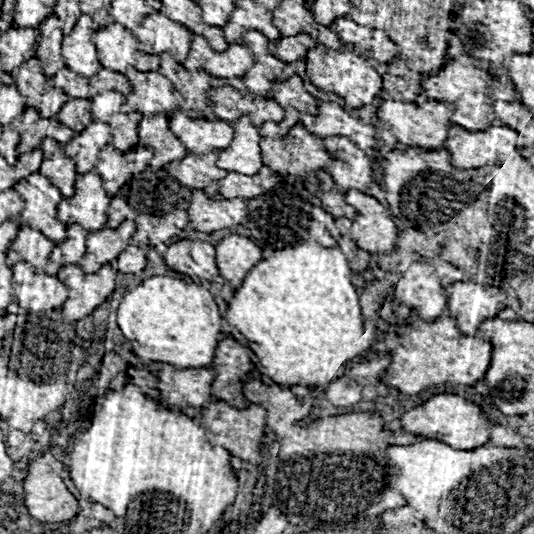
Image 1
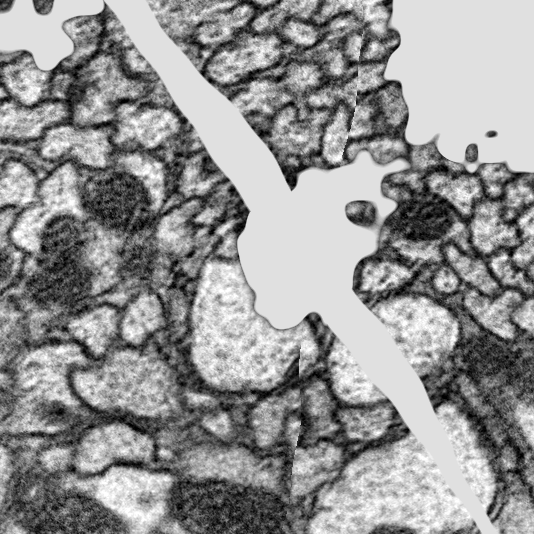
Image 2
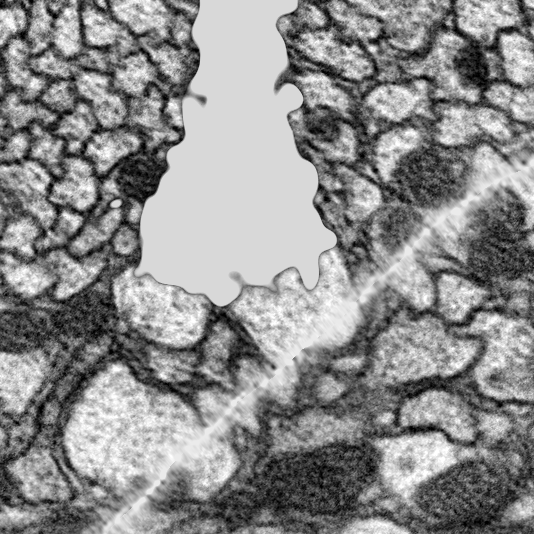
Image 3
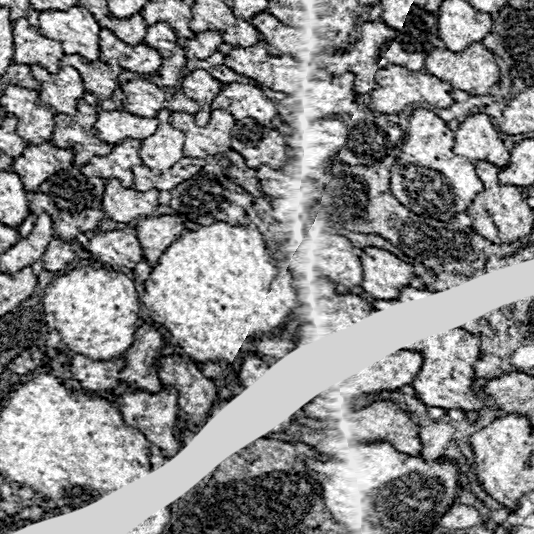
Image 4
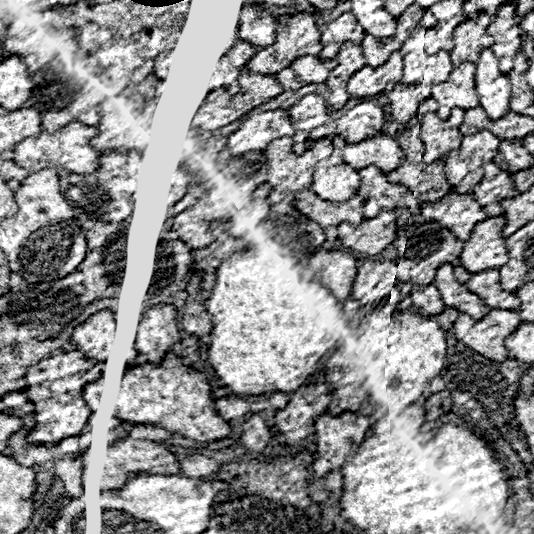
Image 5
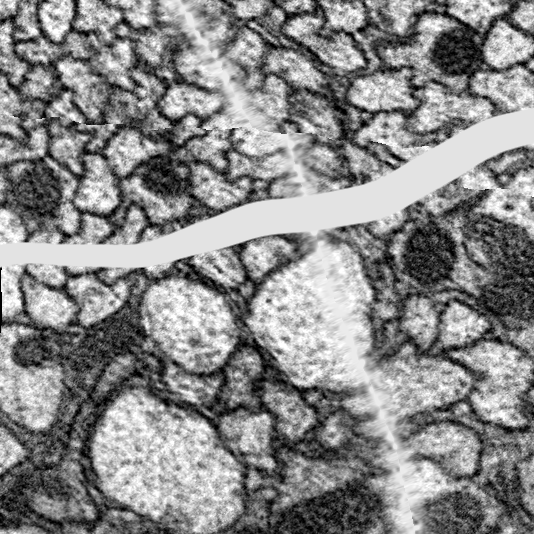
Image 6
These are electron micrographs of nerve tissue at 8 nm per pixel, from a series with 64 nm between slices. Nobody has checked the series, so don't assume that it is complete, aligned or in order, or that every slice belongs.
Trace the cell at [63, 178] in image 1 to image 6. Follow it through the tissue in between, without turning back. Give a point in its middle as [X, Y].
[66, 147]

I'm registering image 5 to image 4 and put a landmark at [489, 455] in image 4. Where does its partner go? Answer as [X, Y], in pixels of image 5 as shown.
[10, 489]

